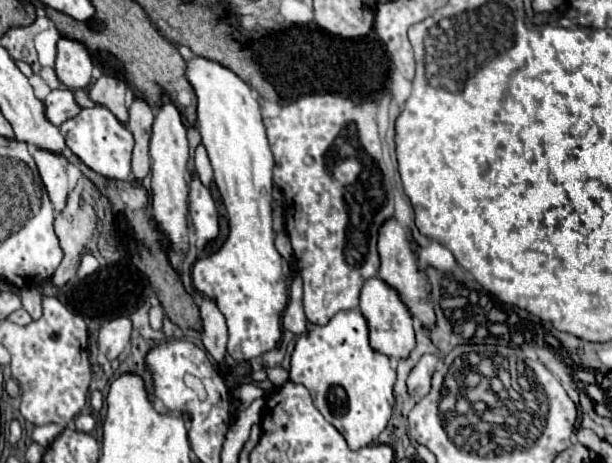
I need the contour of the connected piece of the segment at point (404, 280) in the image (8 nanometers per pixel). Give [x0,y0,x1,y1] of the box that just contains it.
[377,217,435,325]

